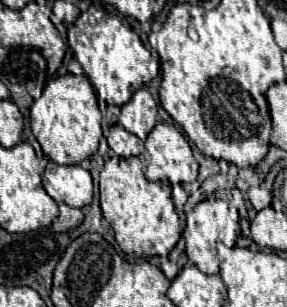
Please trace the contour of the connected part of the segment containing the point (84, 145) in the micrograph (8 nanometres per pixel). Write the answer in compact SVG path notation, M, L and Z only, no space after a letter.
M86 75L58 77L44 87L40 99L30 107L30 127L44 155L48 155L58 165L76 165L90 159L98 151L98 141L102 137L102 114L90 81Z

